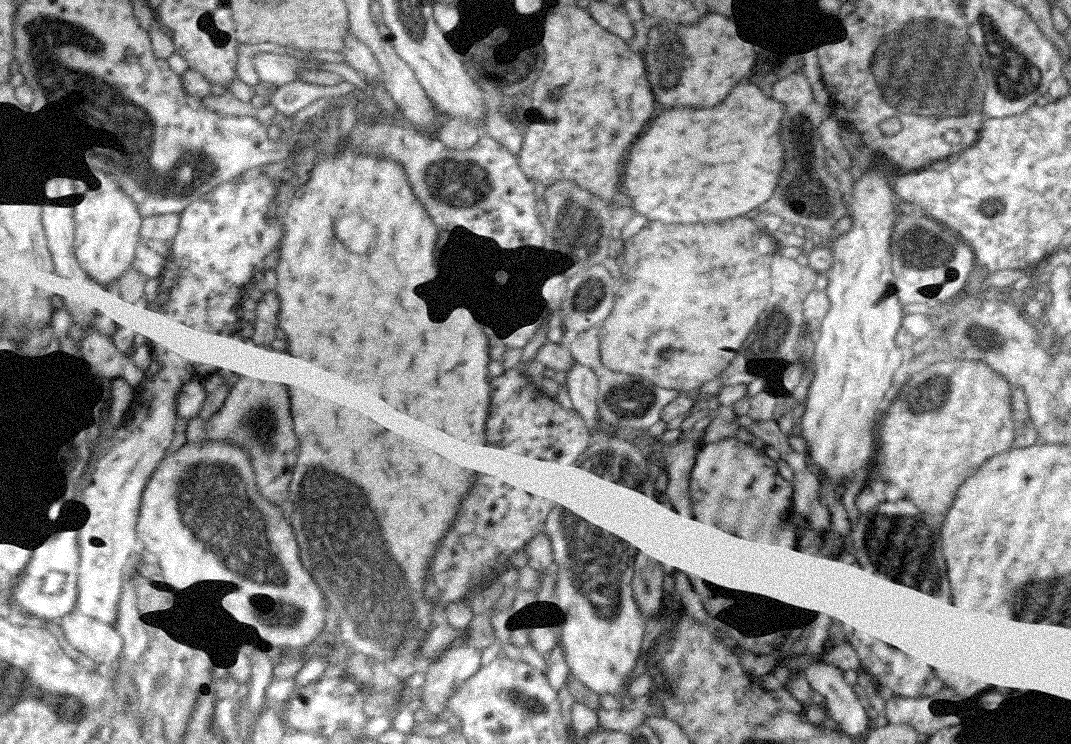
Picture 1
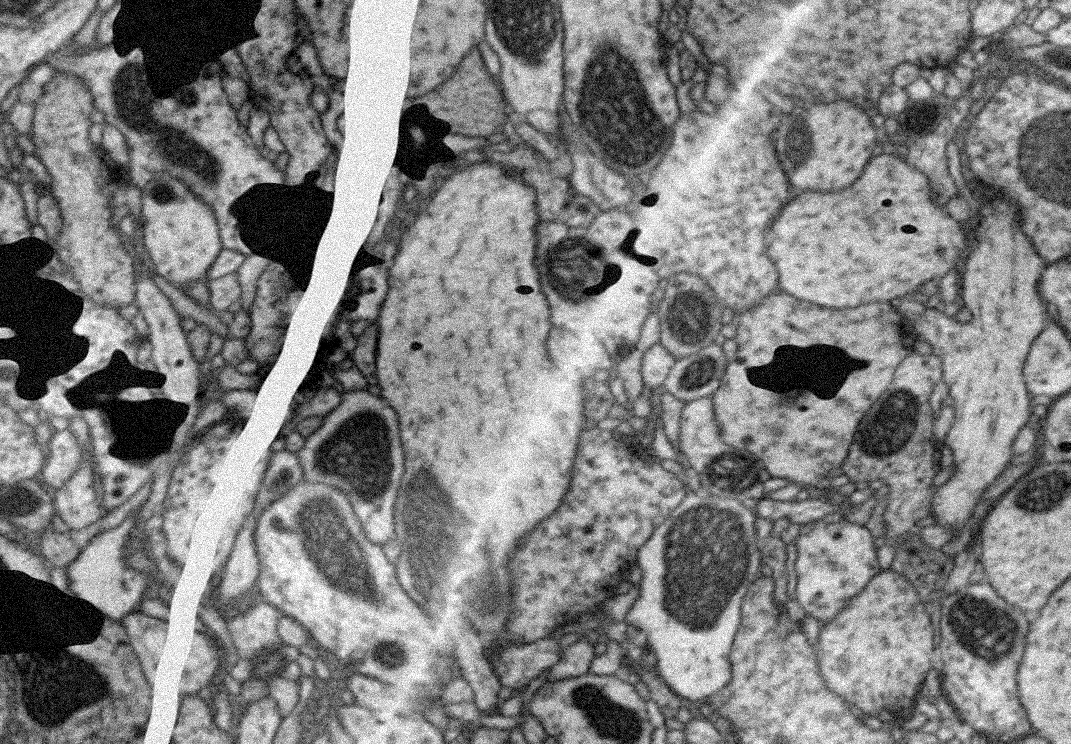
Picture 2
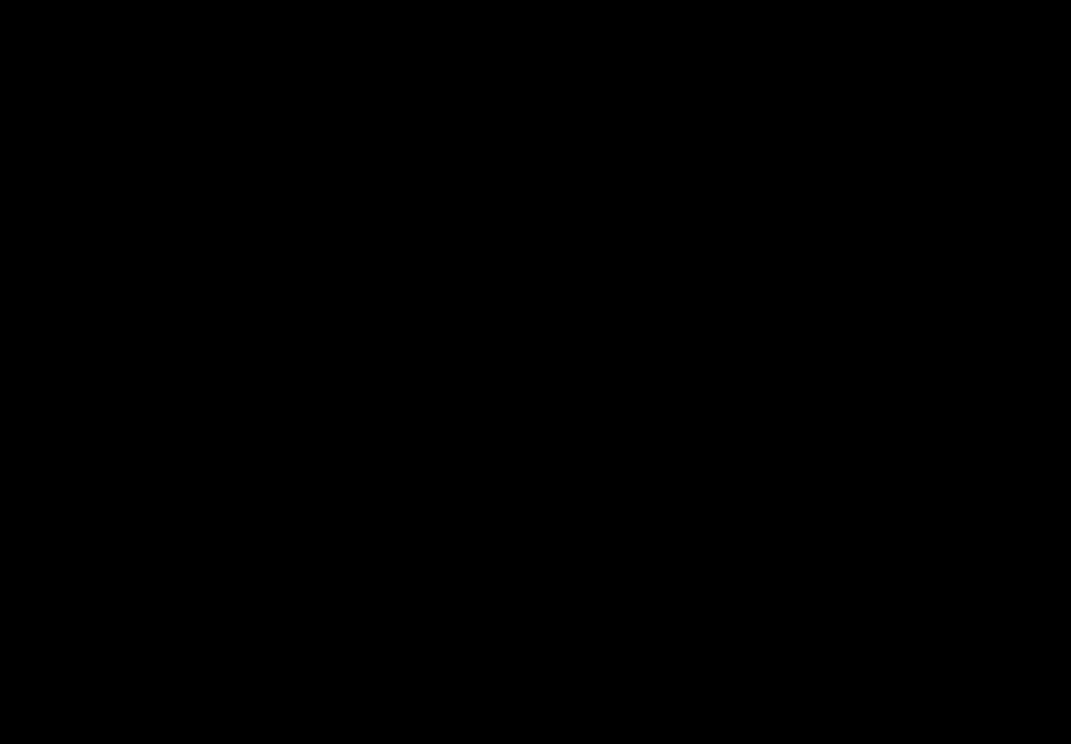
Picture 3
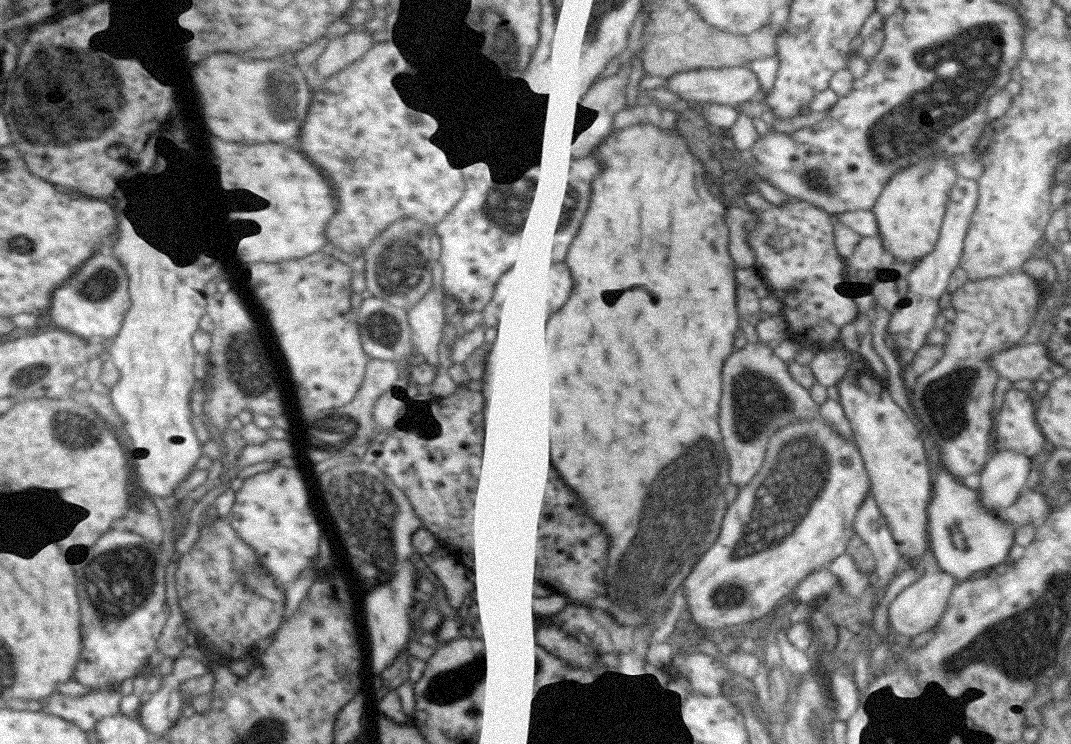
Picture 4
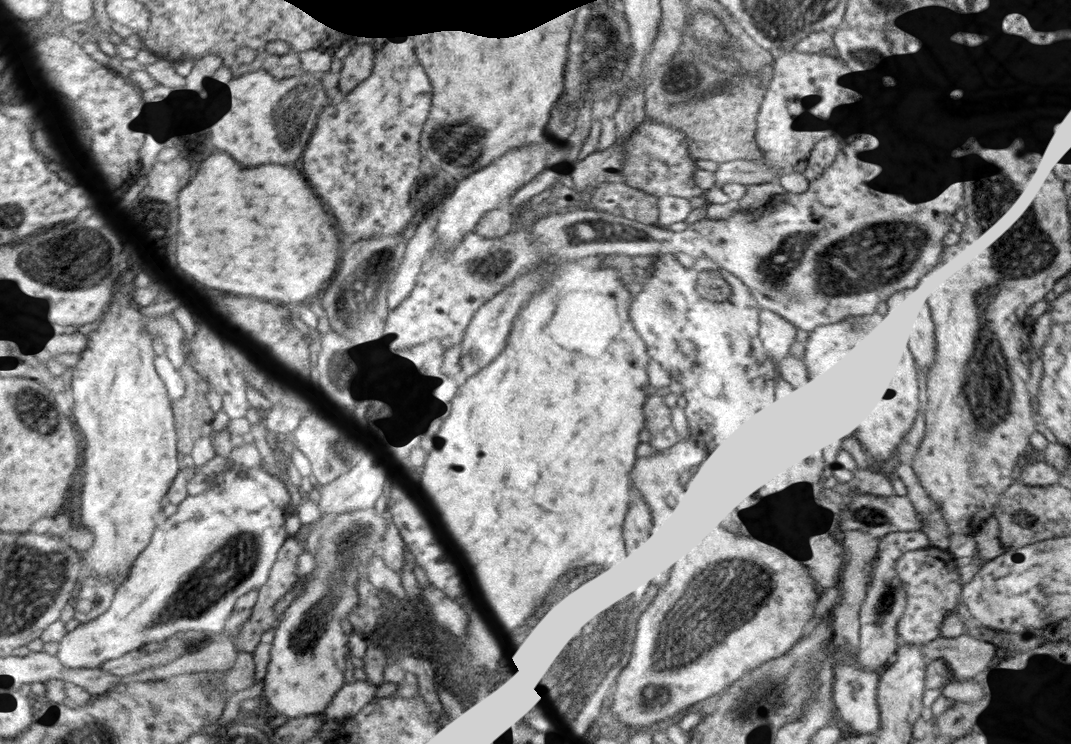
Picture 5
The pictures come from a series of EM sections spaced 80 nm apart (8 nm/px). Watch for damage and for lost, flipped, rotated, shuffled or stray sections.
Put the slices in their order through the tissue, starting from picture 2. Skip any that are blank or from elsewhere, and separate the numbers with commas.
2, 4, 1, 5

